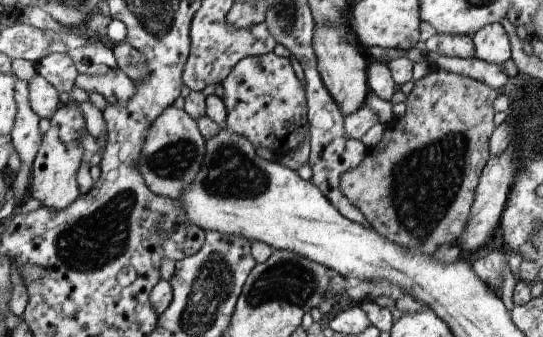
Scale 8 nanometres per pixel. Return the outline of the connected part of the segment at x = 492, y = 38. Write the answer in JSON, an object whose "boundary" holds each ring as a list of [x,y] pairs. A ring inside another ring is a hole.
{"boundary":[[[501,23],[482,26],[472,38],[475,58],[491,64],[501,64],[511,58],[511,43]]]}

